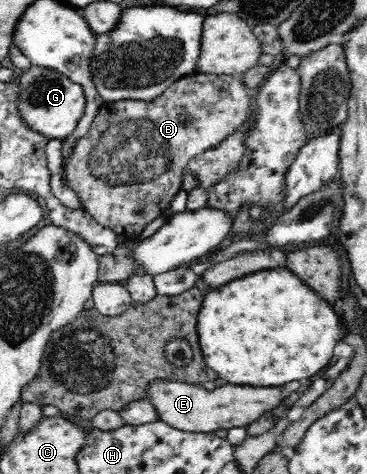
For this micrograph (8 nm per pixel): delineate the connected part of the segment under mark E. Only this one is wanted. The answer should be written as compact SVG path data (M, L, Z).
M154 379L144 389L148 400L158 420L172 426L174 429L186 432L211 432L216 429L232 429L232 427L243 427L246 423L260 417L264 411L274 409L284 399L282 391L276 387L242 387L242 385L218 384L213 390L206 390L197 384L188 382L170 381L166 379Z

